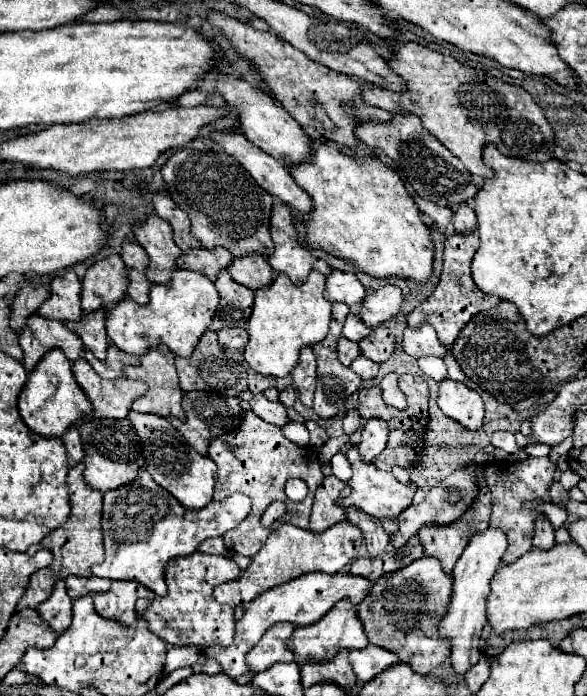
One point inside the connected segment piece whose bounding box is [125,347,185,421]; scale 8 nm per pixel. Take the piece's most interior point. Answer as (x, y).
(157, 369)

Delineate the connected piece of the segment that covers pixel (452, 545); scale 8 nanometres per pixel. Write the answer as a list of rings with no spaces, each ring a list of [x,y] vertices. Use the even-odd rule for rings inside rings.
[[[481,481],[481,493],[473,507],[463,513],[463,517],[447,527],[425,527],[419,531],[421,545],[429,557],[435,557],[441,561],[443,571],[451,573],[457,559],[461,557],[463,549],[471,541],[475,533],[481,533],[489,527],[489,515],[491,515],[491,495]]]

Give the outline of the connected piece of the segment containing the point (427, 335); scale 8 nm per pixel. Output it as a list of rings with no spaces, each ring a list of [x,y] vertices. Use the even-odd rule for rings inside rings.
[[[423,325],[419,331],[407,327],[403,333],[403,349],[407,355],[411,355],[415,359],[427,357],[427,355],[443,359],[447,353],[451,353],[451,349],[439,341],[439,337],[431,325]]]

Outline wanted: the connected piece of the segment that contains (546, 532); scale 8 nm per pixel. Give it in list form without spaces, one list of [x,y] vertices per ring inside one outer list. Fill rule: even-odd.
[[[539,517],[535,523],[535,535],[533,535],[533,547],[547,551],[555,545],[555,537],[553,537],[553,527],[547,521],[547,517]]]

